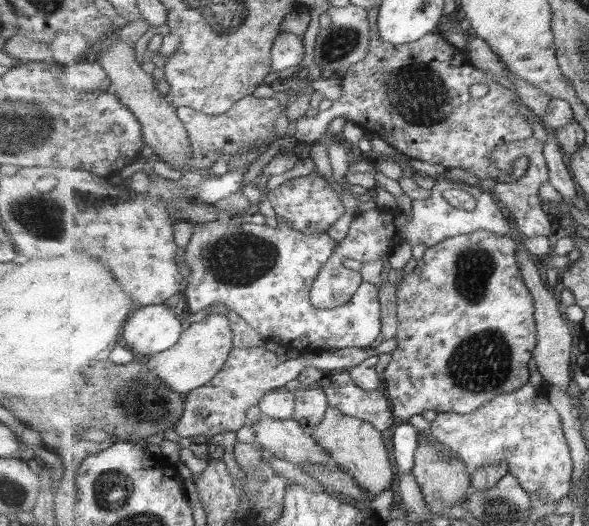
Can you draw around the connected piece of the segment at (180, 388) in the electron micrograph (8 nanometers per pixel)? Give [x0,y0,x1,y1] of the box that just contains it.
[146,313,234,395]

